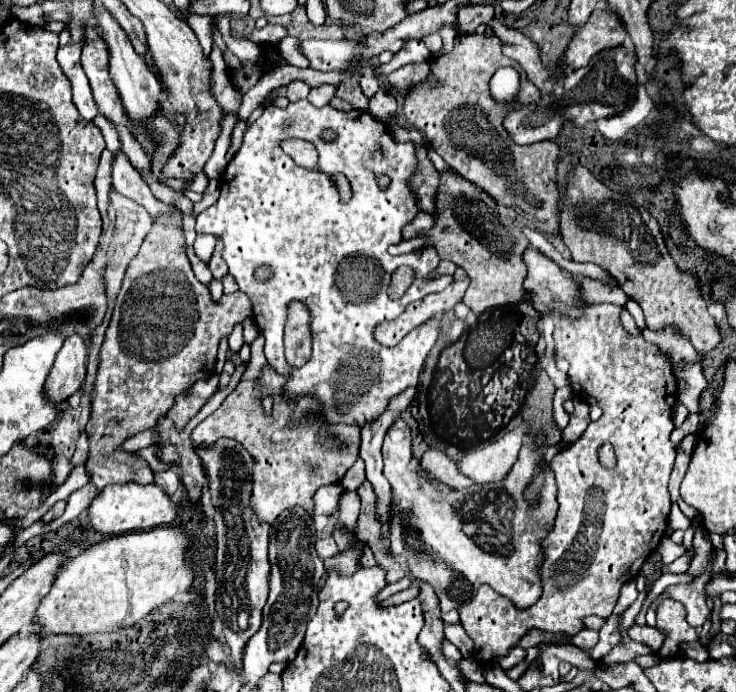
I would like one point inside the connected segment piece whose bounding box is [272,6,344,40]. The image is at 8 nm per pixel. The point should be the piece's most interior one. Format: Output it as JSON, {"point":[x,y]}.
{"point":[296,23]}

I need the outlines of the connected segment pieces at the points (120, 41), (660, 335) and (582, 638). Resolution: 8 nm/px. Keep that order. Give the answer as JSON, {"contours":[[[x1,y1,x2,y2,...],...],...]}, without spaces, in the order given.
{"contours":[[[94,6,94,12,98,16,100,28,104,30,104,42,108,44,108,50,110,50,110,76,120,92,126,114,136,122,142,122,142,120,154,116,158,110,158,98,160,98,160,84,158,84,156,76,148,70,144,58,134,52,132,44,128,42,128,36,120,28,120,24,112,18,112,14,102,6]],[[646,327,642,330,642,335,646,341,656,344,662,352,670,356,673,371,676,370,679,363,684,363,684,355,687,355,685,358,687,364,702,362,702,356,689,341,675,334,673,327,665,327,658,331,652,331]],[[582,630,580,634,576,634,576,636,570,640,570,644,578,646,578,648,582,648,582,650,590,650,590,648,594,648,594,646,598,644,598,632,596,632,596,630]]]}

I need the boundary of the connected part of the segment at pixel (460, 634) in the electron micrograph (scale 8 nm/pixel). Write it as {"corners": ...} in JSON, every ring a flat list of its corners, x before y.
{"corners":[[446,624,444,628,445,638,454,644,462,653,464,658,474,654,474,643,466,634,461,624]]}

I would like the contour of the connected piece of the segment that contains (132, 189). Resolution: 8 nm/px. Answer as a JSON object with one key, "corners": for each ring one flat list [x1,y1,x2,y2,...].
{"corners":[[118,154,116,160,114,160,114,164,112,164,112,178,114,178,114,188,122,196,126,196,126,198,138,202,140,206,144,206,154,220,160,214,172,210,173,207,171,205,166,205,156,200,150,194,150,190,146,188,146,184,142,182,142,178,134,170,134,166,124,158,124,154]]}

